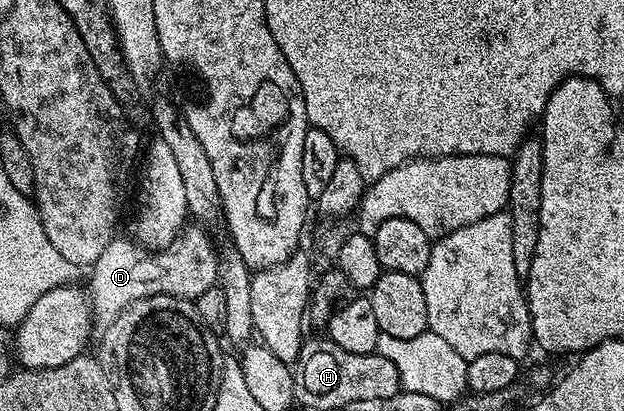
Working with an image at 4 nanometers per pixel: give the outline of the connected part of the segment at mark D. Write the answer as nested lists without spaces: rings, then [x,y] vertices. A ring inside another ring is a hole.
[[[188,225],[168,247],[143,247],[131,238],[117,237],[102,249],[102,257],[90,268],[86,294],[92,304],[92,322],[103,329],[122,314],[124,308],[155,295],[173,295],[179,299],[195,300],[206,289],[217,286],[220,260],[218,247],[212,244],[205,228]]]

